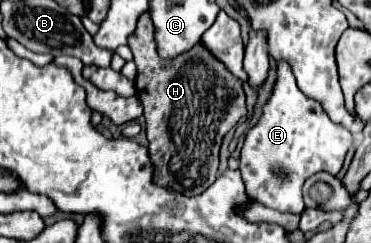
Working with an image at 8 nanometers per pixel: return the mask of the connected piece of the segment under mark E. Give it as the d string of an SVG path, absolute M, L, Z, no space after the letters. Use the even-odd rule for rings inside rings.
M279 61L273 93L263 107L261 119L245 135L245 145L241 149L241 175L245 189L253 201L269 209L303 213L303 183L319 171L337 175L351 143L353 135L349 129L333 123L319 101L305 97L295 83L291 65Z

